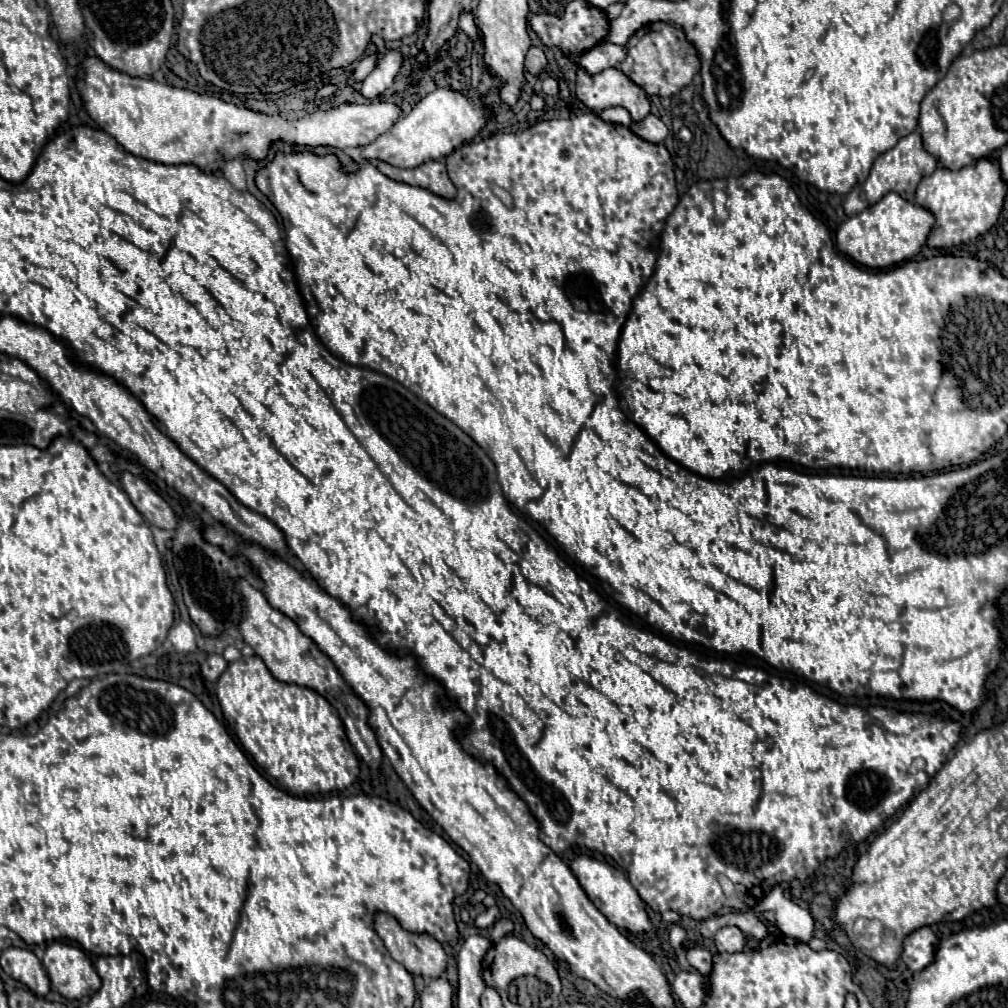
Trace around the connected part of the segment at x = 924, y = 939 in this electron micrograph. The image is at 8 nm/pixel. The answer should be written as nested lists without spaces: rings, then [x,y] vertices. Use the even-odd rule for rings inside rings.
[[[931,927],[915,929],[903,941],[901,961],[911,971],[921,971],[921,967],[927,967],[933,961],[933,943],[937,943],[937,937]]]

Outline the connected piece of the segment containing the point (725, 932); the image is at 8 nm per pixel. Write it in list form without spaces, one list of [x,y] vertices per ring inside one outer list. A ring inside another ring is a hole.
[[[721,927],[715,937],[715,947],[717,951],[727,951],[727,953],[737,953],[745,949],[745,937],[739,927]]]

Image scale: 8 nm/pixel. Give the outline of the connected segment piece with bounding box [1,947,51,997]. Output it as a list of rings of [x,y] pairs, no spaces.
[[[11,947],[3,951],[1,967],[9,977],[25,983],[39,997],[45,997],[51,991],[51,983],[49,983],[49,977],[45,975],[41,961],[27,949]]]

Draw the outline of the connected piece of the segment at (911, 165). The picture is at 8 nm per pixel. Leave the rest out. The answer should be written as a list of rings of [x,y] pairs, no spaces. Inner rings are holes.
[[[913,131],[911,135],[903,137],[893,149],[889,149],[887,153],[879,155],[871,167],[871,173],[863,185],[863,189],[853,189],[847,197],[845,197],[845,203],[843,203],[843,209],[849,217],[861,213],[865,207],[871,207],[875,205],[877,201],[881,201],[889,191],[895,191],[899,193],[903,199],[907,201],[913,201],[915,199],[915,189],[919,185],[919,181],[925,177],[925,175],[931,175],[933,171],[937,169],[937,159],[923,147],[923,139],[921,139],[921,133],[919,131]]]

